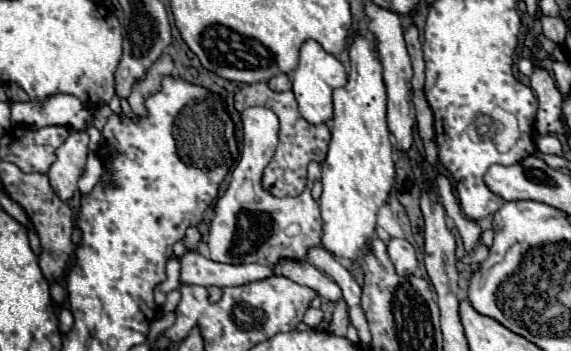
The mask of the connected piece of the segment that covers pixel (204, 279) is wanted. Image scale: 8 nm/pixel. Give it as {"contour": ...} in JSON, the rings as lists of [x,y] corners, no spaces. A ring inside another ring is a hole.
{"contour":[[[190,251],[180,257],[180,285],[246,285],[256,279],[270,277],[272,273],[272,267],[266,265],[214,263],[208,257],[202,257],[198,251]]]}

